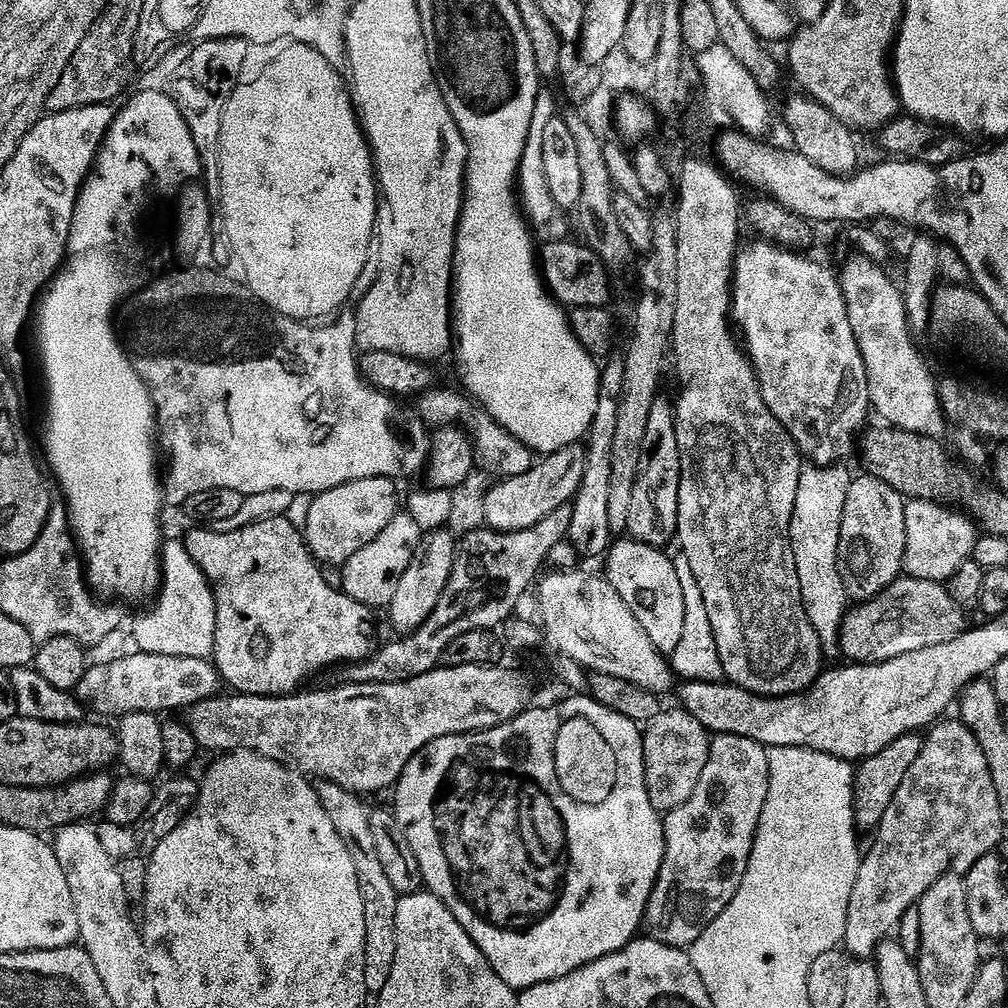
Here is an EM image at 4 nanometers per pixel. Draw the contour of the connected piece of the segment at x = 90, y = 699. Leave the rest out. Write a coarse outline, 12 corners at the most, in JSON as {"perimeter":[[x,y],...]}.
{"perimeter":[[139,650],[74,688],[104,716],[172,714],[221,695],[215,663]]}

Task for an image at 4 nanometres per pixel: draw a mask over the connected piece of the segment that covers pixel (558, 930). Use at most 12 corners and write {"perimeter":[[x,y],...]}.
{"perimeter":[[557,712],[395,786],[427,891],[523,990],[637,939],[660,865],[568,856]]}

